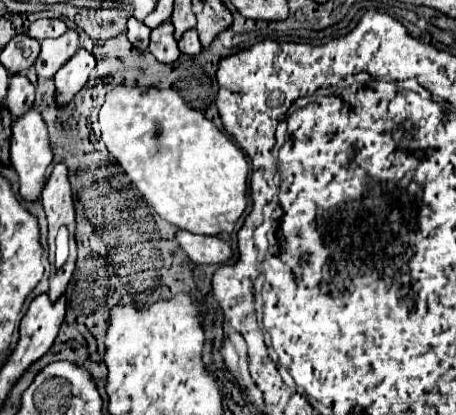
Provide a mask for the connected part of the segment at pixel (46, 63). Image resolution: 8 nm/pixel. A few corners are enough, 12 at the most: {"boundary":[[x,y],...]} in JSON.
{"boundary":[[78,33],[40,41],[38,77],[52,79],[76,53]]}

